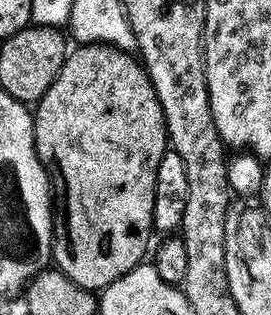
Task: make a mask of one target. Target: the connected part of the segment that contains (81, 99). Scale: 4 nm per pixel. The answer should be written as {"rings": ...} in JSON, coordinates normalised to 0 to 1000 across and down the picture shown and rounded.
{"rings":[[[292,140],[280,156],[247,178],[221,238],[122,349],[125,473],[192,565],[196,838],[266,898],[373,924],[528,838],[524,813],[539,787],[542,803],[557,787],[576,530],[620,483],[620,438],[590,314],[524,194],[491,165],[387,140]]]}

